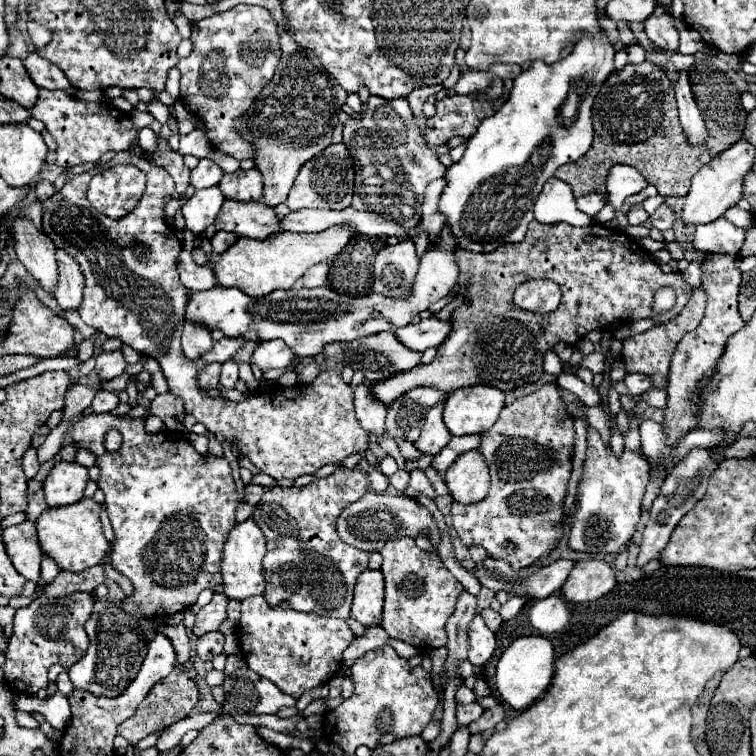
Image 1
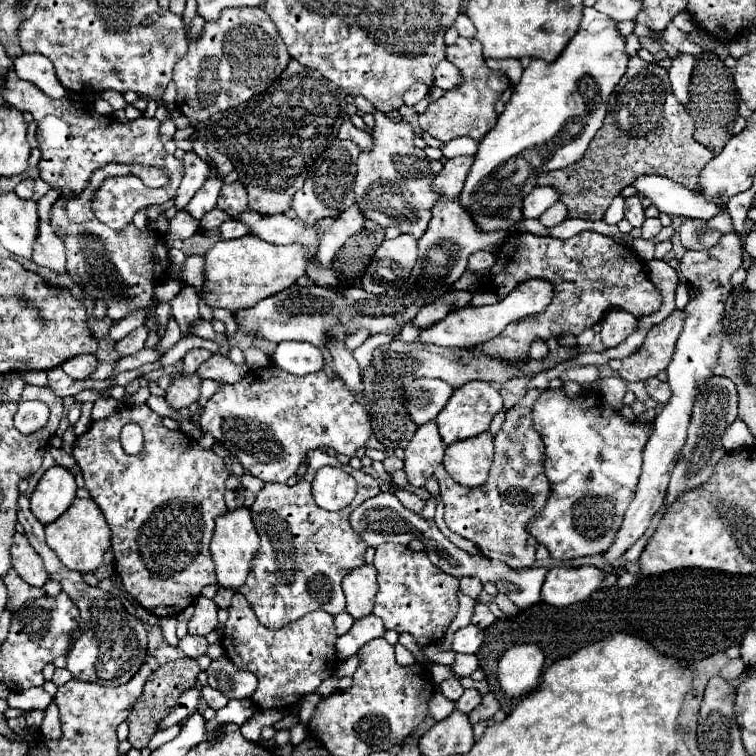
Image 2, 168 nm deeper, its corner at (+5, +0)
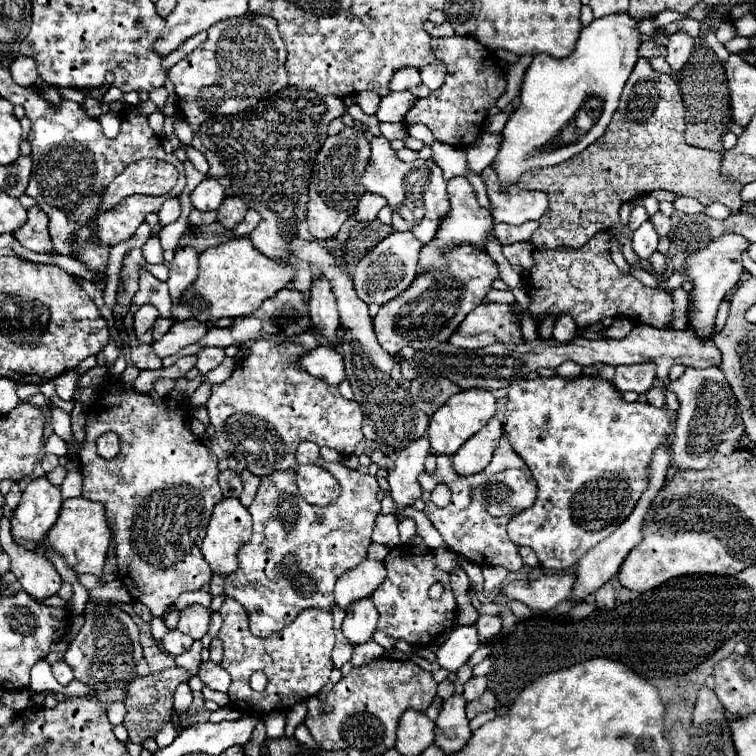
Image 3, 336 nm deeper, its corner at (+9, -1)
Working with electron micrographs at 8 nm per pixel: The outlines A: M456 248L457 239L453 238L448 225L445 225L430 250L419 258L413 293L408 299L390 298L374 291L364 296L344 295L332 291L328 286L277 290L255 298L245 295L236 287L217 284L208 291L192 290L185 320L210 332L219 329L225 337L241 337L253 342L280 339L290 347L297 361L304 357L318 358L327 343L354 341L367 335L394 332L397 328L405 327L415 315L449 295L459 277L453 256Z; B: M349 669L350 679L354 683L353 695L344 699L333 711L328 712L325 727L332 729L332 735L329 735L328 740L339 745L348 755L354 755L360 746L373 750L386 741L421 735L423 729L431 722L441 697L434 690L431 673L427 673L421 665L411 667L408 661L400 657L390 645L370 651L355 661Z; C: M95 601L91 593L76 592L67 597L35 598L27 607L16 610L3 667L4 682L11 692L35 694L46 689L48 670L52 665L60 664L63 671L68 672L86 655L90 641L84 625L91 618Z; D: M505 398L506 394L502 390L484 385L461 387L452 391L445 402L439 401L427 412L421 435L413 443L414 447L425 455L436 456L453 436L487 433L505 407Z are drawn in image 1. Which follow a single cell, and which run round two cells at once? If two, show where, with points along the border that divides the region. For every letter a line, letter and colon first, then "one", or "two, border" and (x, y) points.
A: one
B: one
C: one
D: two, border (445, 402), (442, 420), (445, 427), (453, 435)

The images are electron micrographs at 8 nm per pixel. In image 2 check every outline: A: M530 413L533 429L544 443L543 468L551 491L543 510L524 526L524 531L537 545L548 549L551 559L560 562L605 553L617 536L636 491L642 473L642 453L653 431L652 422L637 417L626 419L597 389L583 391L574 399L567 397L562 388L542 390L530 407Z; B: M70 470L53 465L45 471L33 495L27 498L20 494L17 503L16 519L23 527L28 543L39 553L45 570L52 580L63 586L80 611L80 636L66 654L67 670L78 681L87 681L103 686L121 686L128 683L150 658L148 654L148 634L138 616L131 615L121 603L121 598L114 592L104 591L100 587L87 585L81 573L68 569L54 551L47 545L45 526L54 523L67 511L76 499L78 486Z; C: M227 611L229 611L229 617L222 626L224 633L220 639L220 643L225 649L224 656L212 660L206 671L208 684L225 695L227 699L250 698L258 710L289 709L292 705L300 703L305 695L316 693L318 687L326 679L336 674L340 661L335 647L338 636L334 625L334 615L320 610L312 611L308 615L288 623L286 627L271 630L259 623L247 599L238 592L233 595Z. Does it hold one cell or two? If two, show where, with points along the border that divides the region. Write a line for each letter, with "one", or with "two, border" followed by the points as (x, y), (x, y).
A: one
B: two, border (29, 498), (29, 511), (44, 526)
C: two, border (224, 656), (237, 667), (249, 670), (257, 679), (256, 687), (250, 694), (250, 698)

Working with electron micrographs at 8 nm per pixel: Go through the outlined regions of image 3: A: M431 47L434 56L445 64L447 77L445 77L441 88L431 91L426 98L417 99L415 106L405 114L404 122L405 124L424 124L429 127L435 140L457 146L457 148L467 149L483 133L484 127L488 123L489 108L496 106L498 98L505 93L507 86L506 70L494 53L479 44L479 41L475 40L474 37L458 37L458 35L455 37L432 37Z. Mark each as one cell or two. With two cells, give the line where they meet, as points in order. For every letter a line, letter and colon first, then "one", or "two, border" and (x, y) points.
A: one

